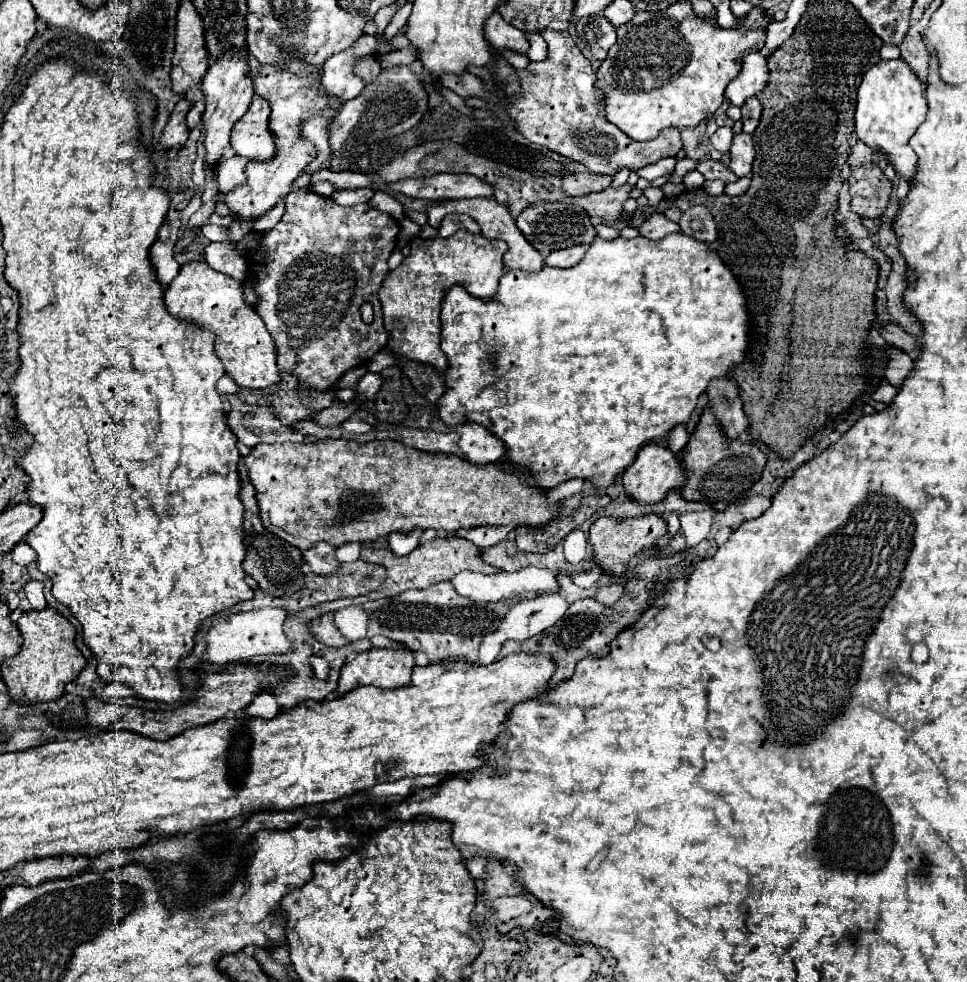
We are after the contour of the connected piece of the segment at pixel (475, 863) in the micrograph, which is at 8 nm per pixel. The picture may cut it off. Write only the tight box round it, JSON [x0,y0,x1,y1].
[467,856,487,880]

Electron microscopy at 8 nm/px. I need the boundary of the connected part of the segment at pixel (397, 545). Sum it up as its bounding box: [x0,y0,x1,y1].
[388,529,423,556]

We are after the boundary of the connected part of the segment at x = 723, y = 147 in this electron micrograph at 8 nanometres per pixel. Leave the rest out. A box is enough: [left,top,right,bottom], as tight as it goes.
[711,126,733,152]

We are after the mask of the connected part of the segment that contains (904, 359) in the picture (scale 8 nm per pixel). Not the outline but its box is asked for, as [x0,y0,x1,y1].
[885,348,915,388]

